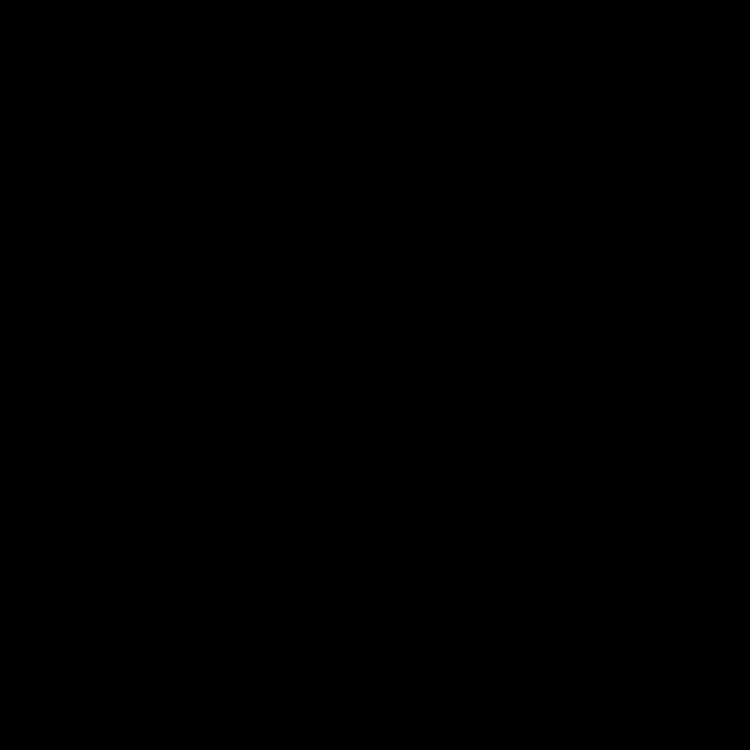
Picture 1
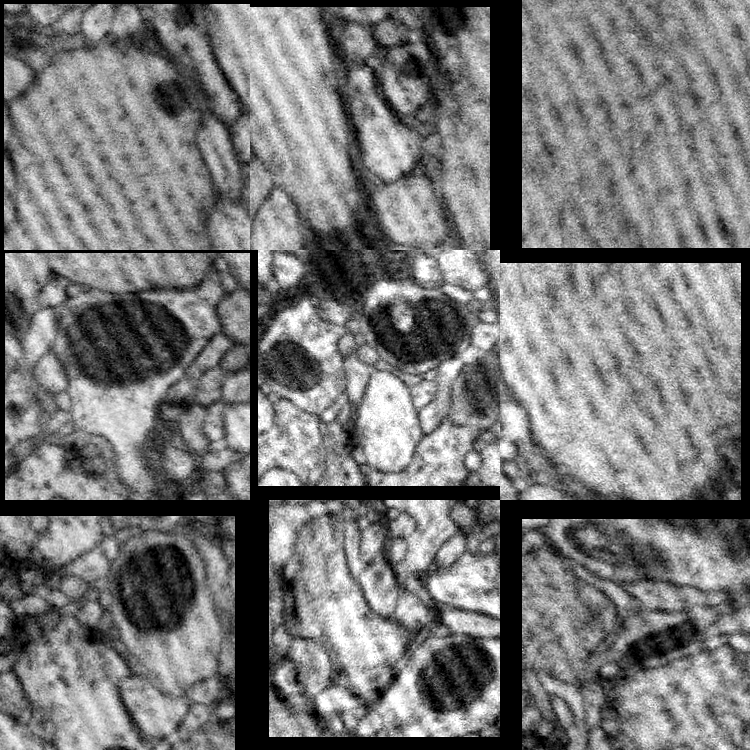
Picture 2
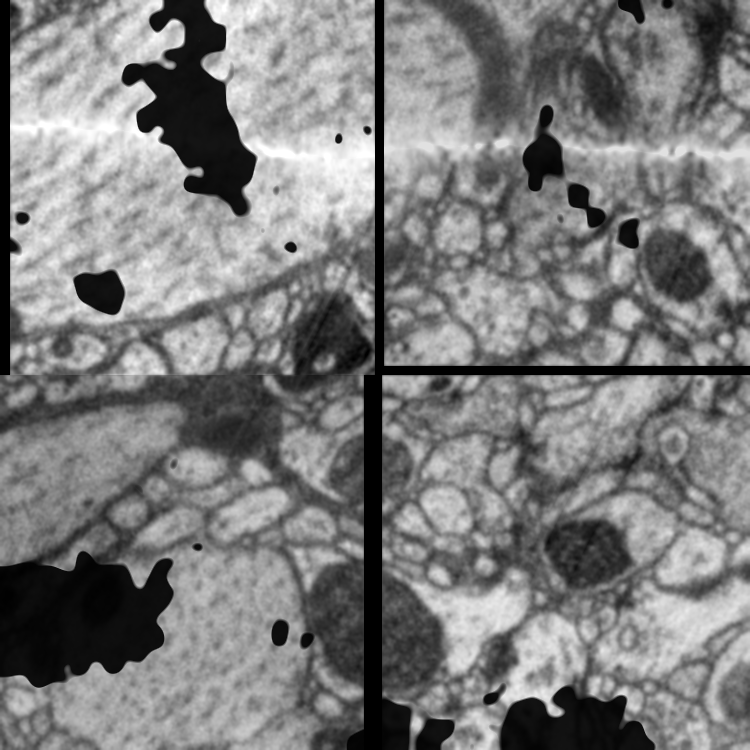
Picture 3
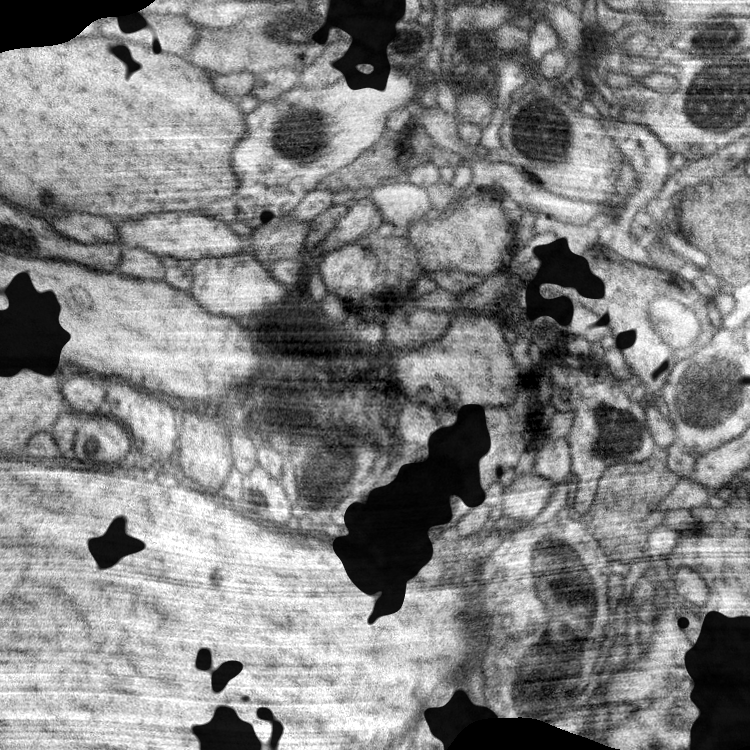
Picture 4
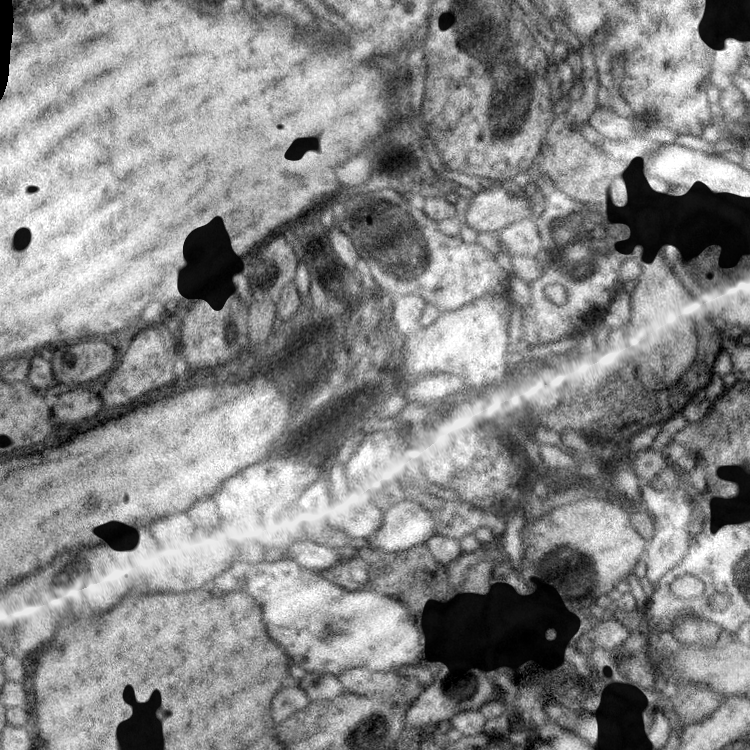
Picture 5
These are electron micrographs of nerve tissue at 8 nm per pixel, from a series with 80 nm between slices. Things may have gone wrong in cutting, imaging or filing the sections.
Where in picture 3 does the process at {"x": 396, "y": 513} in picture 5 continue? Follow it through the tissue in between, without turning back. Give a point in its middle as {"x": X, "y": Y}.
{"x": 448, "y": 510}

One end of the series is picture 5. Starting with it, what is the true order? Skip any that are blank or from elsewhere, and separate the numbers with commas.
5, 4, 2, 3

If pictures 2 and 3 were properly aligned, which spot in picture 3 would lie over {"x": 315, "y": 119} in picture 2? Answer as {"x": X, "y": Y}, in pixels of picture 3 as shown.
{"x": 110, "y": 430}

